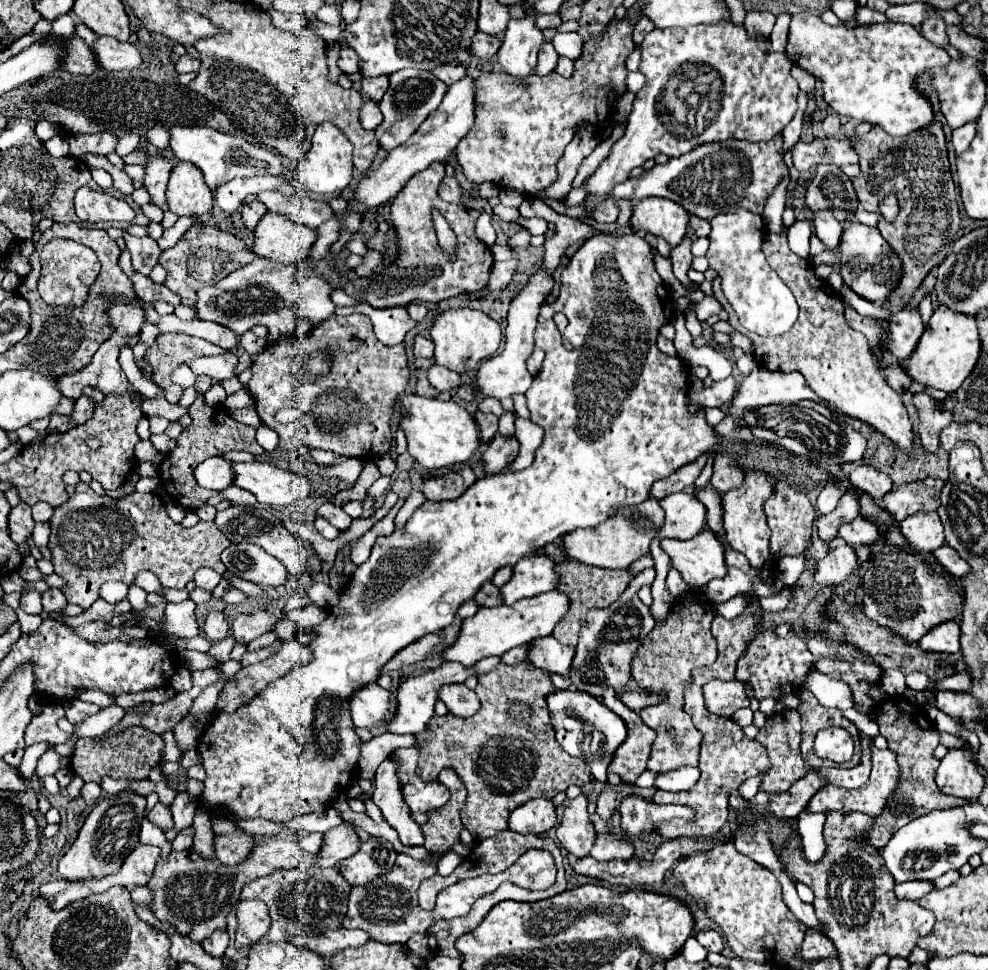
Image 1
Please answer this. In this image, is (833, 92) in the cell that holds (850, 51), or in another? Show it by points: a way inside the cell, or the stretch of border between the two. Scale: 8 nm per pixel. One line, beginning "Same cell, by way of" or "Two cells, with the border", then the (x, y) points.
Same cell, by way of (843, 58), (840, 69)

